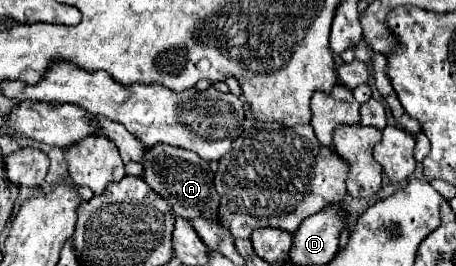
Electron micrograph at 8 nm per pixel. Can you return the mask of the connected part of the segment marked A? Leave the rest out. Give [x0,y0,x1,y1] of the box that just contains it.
[144,145,218,219]

